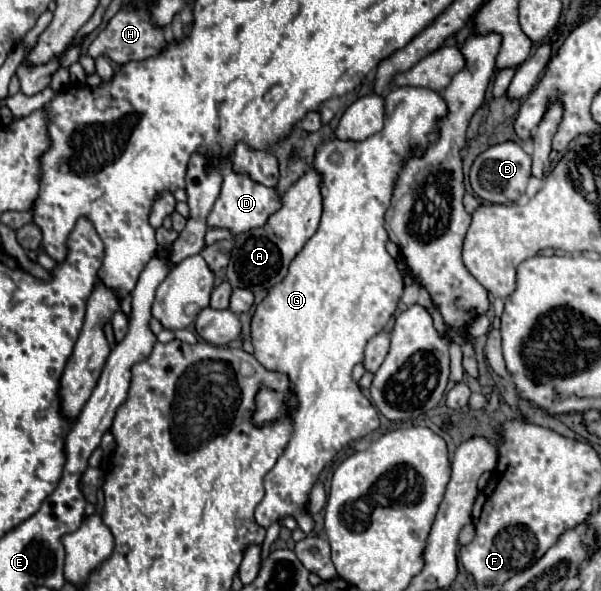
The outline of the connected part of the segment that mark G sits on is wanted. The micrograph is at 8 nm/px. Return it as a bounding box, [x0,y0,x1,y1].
[251,87,447,533]

